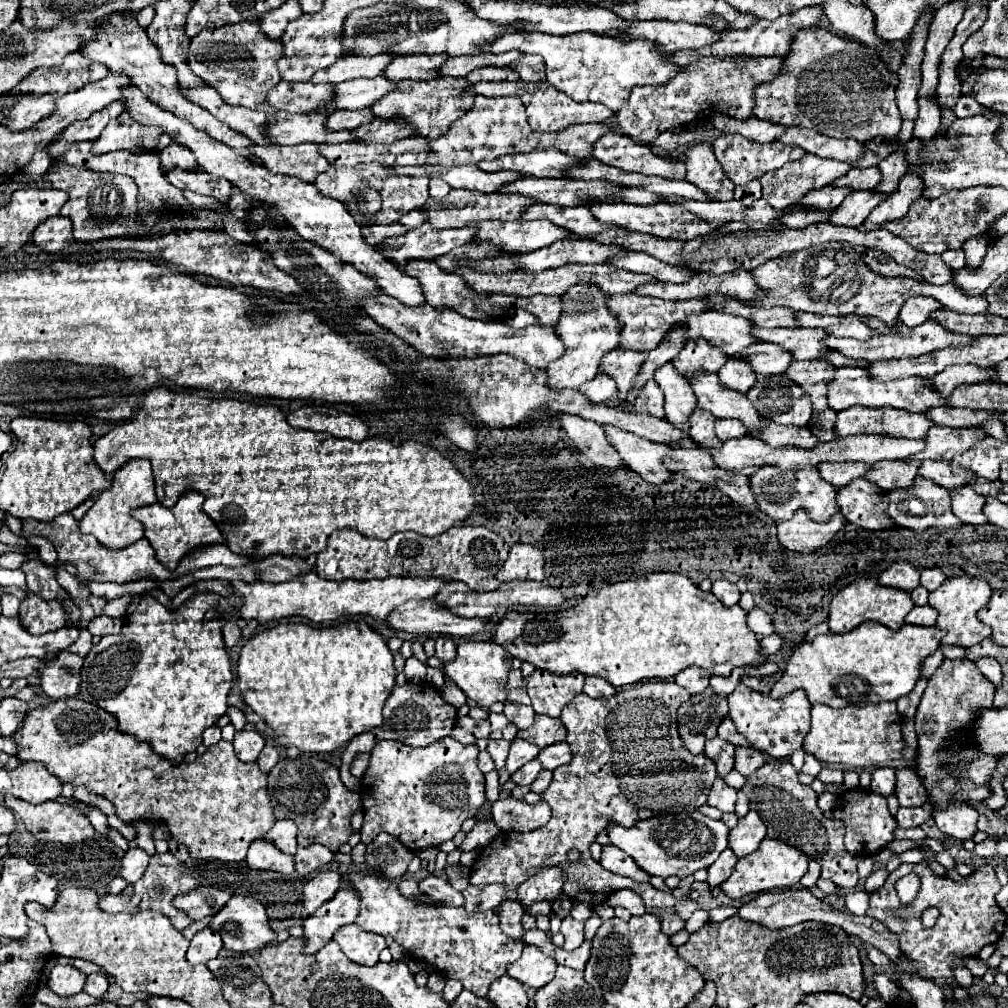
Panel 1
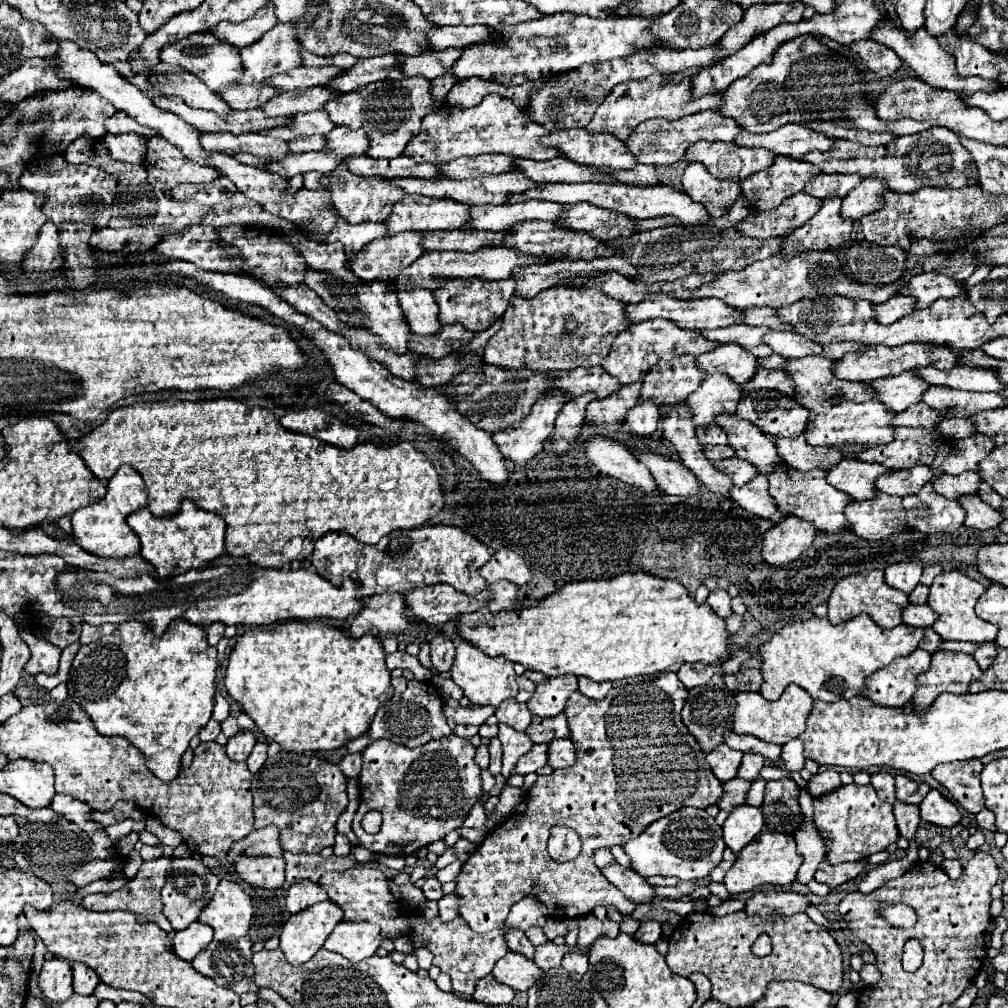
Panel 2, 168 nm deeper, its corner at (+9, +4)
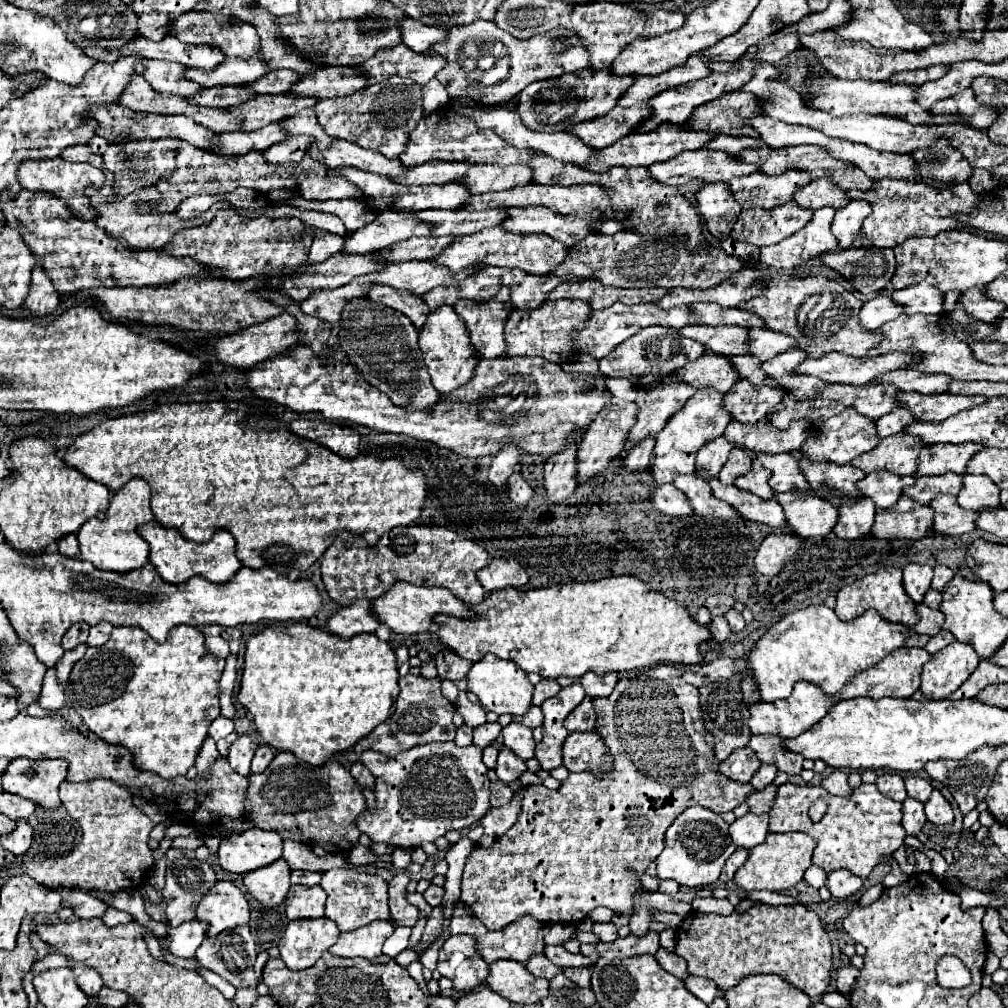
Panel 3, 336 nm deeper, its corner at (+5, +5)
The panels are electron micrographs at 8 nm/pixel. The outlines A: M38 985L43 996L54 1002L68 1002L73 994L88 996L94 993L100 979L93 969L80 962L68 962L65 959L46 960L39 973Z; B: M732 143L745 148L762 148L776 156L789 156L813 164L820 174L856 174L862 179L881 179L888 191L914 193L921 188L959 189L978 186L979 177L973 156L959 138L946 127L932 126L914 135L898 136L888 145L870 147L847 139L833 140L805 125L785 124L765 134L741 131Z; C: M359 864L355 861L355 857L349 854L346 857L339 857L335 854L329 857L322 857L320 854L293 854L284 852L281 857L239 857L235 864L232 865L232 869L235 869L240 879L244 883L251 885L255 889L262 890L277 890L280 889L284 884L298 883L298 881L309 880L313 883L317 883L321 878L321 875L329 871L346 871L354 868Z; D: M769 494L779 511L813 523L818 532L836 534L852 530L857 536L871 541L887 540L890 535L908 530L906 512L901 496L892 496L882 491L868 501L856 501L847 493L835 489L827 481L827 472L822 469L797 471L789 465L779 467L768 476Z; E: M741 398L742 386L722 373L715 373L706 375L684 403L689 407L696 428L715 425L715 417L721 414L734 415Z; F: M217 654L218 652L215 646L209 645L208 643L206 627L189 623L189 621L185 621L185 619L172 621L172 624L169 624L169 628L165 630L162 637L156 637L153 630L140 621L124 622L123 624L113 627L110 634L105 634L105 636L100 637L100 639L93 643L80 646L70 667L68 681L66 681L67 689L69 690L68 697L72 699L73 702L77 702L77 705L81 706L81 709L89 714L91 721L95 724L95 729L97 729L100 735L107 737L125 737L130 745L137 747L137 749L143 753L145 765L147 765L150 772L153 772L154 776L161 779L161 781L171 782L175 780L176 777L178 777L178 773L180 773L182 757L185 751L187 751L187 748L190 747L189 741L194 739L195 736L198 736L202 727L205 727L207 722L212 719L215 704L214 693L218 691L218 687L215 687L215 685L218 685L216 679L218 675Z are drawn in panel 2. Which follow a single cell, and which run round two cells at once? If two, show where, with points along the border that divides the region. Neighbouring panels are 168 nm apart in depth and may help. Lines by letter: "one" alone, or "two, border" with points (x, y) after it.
A: two, border (71, 963), (71, 984), (74, 993)
B: two, border (835, 140), (826, 150), (813, 149), (806, 152), (800, 159)
C: two, border (281, 856), (285, 861), (284, 877), (286, 883)
D: two, border (854, 500), (844, 508), (845, 519), (850, 529)
E: one
F: one

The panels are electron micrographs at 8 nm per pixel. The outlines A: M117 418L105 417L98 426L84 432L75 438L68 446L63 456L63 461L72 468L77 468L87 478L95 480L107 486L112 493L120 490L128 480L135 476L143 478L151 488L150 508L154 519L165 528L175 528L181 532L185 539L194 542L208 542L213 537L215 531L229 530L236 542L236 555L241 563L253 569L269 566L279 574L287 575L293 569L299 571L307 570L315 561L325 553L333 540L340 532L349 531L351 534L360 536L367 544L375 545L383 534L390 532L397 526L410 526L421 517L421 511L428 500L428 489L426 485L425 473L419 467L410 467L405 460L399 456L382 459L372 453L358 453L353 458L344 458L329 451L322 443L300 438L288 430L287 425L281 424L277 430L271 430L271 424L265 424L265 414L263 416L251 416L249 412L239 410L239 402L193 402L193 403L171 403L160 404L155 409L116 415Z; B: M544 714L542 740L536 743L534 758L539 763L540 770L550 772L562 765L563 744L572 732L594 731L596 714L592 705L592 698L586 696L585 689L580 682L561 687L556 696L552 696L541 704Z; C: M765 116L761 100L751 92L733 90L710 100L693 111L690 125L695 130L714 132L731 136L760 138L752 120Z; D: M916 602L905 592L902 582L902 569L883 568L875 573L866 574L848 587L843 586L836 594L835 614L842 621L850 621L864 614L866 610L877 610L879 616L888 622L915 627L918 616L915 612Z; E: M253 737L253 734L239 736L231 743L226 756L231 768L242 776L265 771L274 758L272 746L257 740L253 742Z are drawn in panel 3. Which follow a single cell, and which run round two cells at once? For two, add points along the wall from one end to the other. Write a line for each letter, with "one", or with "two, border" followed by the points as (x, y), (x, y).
A: one
B: two, border (585, 695), (562, 722), (570, 732)
C: one
D: one
E: two, border (259, 742), (250, 763), (250, 770), (252, 772)

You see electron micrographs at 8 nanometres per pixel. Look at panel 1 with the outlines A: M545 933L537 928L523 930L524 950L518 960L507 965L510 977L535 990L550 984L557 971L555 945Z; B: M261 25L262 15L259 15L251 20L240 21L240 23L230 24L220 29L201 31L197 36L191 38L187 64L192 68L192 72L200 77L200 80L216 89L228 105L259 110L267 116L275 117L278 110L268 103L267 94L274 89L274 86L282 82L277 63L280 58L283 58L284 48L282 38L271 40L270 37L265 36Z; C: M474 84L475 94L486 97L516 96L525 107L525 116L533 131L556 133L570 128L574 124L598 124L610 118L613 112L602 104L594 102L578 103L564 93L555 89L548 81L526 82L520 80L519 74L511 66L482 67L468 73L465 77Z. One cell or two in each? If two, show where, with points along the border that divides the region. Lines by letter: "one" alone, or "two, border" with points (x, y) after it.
A: two, border (525, 944), (535, 944), (545, 954), (553, 958)
B: one
C: two, border (519, 80), (479, 80), (474, 84)

